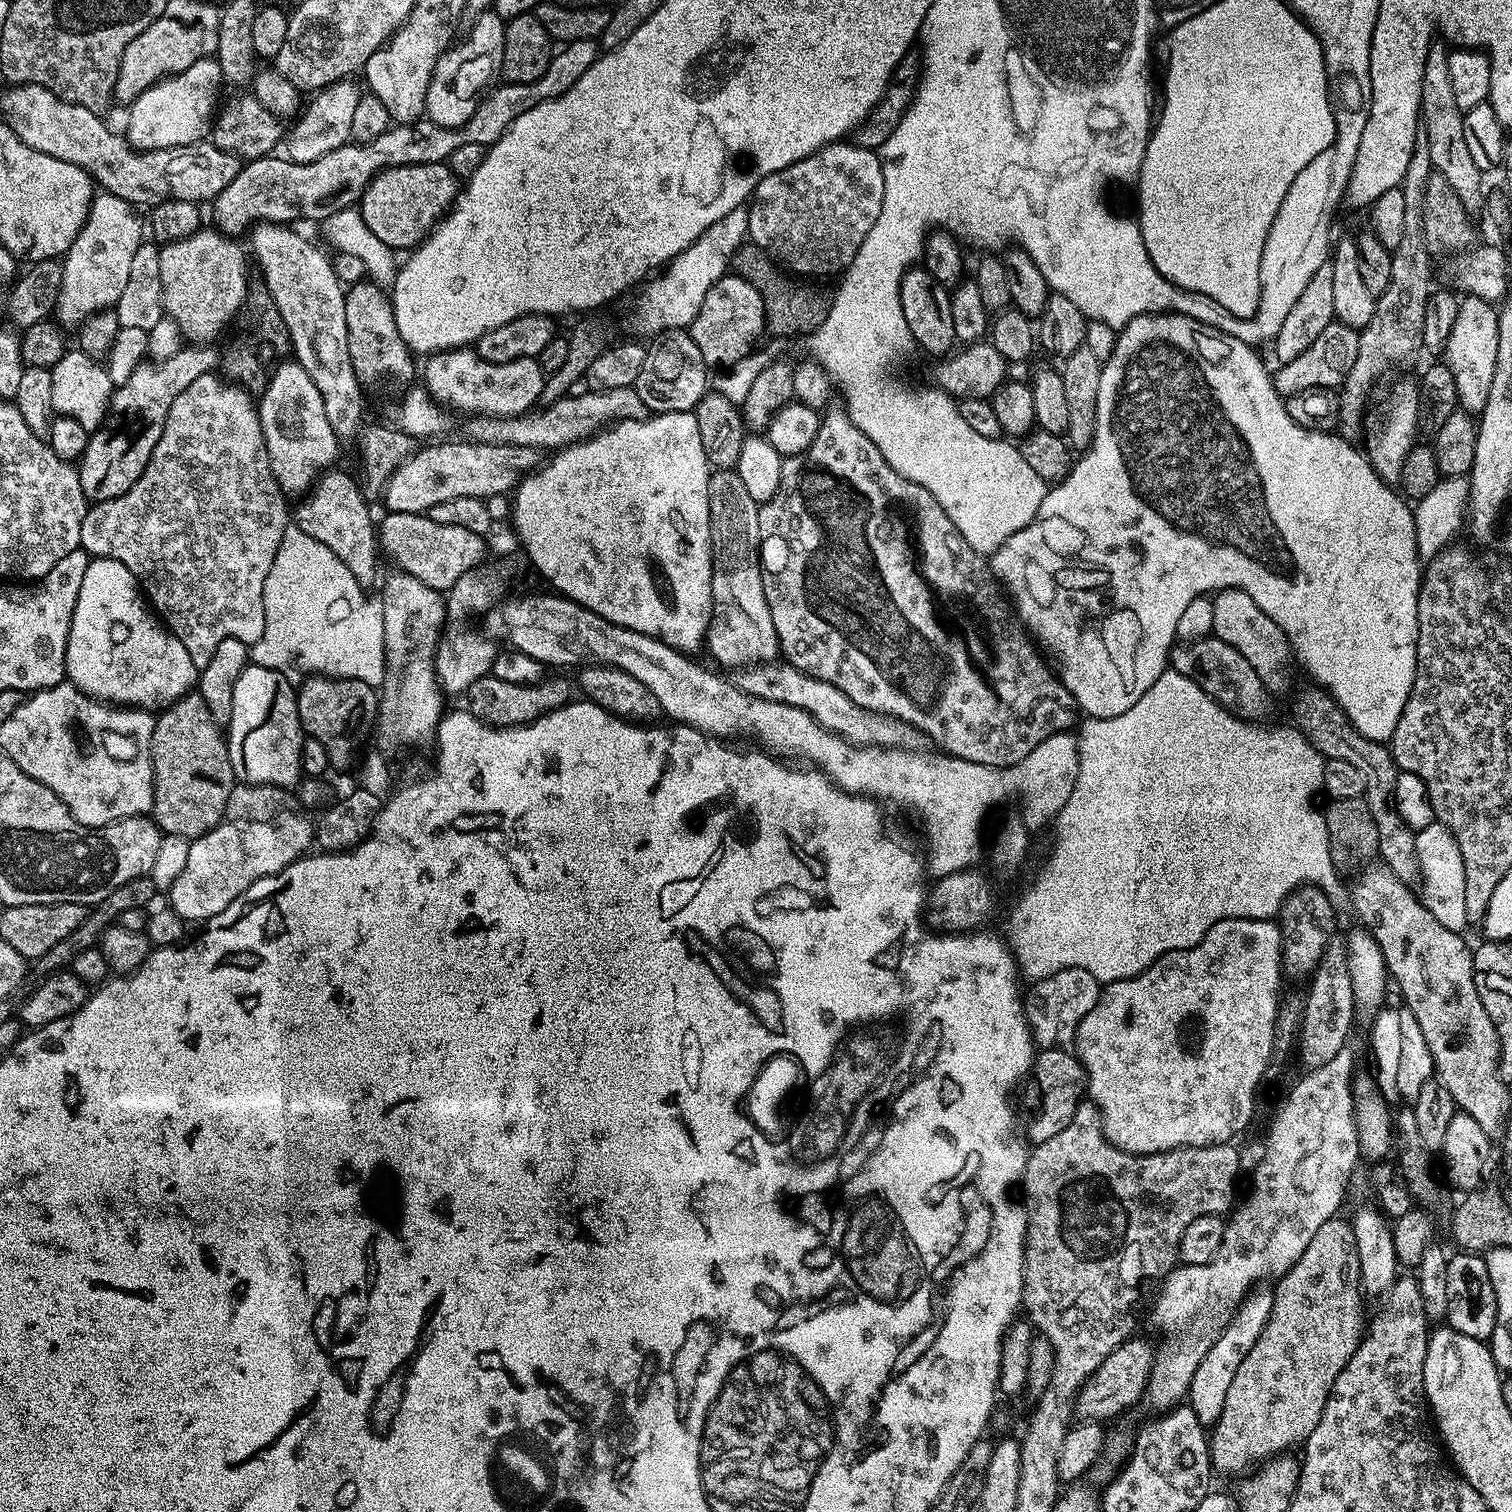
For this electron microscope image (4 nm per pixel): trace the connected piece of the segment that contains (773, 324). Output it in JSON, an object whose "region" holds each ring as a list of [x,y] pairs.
{"region":[[[751,242],[745,243],[736,249],[730,264],[739,275],[760,291],[760,297],[764,303],[764,323],[769,337],[771,335],[792,336],[810,320],[815,321],[817,319],[818,313],[821,311],[820,296],[808,285],[811,283],[801,282],[799,279],[785,274],[774,263],[773,257],[763,248],[756,247]]]}

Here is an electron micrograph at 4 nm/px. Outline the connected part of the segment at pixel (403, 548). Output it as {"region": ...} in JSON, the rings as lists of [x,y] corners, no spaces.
{"region":[[[389,511],[386,514],[381,524],[379,521],[376,530],[377,543],[381,551],[394,558],[401,571],[410,573],[423,584],[439,592],[450,591],[461,575],[448,562],[442,546],[435,542],[443,524],[434,522],[423,513]]]}

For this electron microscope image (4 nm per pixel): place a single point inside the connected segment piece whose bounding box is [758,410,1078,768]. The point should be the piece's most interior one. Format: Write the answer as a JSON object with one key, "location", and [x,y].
{"location":[885,600]}

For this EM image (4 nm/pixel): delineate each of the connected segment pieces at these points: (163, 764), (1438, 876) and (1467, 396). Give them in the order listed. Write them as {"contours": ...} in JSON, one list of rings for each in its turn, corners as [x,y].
{"contours":[[[[199,691],[189,692],[156,716],[148,753],[152,759],[150,812],[167,835],[195,838],[225,819],[234,769],[225,737]]],[[[1433,822],[1415,833],[1416,858],[1420,867],[1419,879],[1424,882],[1422,903],[1443,928],[1463,933],[1468,923],[1466,914],[1466,882],[1462,870],[1462,858],[1451,830],[1444,824]]],[[[1471,294],[1465,295],[1465,297],[1465,300],[1457,306],[1456,312],[1454,308],[1454,315],[1451,317],[1450,327],[1448,330],[1448,341],[1444,343],[1442,349],[1442,355],[1444,355],[1442,356],[1442,362],[1450,370],[1450,374],[1454,374],[1454,386],[1456,387],[1456,399],[1459,407],[1469,414],[1480,414],[1484,408],[1484,403],[1487,400],[1487,392],[1490,390],[1491,379],[1494,378],[1495,374],[1495,358],[1498,357],[1499,318],[1497,316],[1497,309],[1493,307],[1489,301],[1484,300],[1483,297]]]]}

